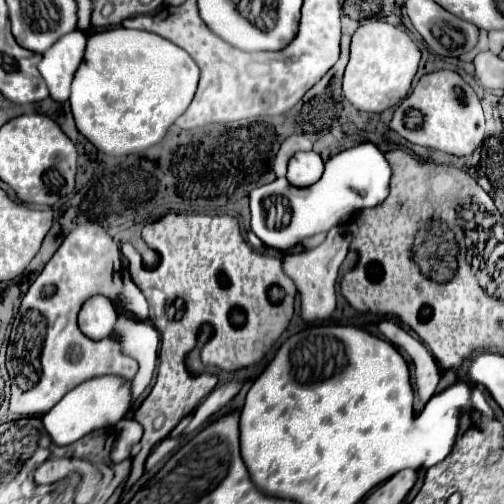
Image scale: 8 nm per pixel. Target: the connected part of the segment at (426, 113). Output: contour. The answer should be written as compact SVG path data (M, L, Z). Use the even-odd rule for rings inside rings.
M438 70L418 80L412 94L396 108L390 128L412 144L454 156L468 156L484 140L484 112L476 92L458 72Z

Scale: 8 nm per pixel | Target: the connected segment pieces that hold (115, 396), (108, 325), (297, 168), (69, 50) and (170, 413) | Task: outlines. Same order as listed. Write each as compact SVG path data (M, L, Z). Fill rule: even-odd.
M108 374L90 378L82 382L78 388L70 390L48 414L42 416L42 422L54 444L68 446L98 428L118 424L120 420L126 418L130 410L132 410L132 380Z
M92 296L90 300L86 300L86 304L80 310L78 326L88 338L102 340L112 334L116 316L118 316L118 312L108 298Z
M298 152L288 164L288 180L294 186L310 186L320 180L324 162L316 152Z
M74 30L62 40L58 40L52 48L42 54L42 62L38 70L46 80L50 90L50 98L56 102L66 102L70 98L70 84L78 64L82 62L86 48L86 34L82 30Z
M170 212L158 222L146 224L142 240L160 256L154 268L142 264L142 256L132 244L122 244L122 256L128 260L132 282L142 288L150 306L150 320L160 332L160 366L154 388L134 412L134 418L144 426L144 436L124 492L142 478L144 462L154 446L170 436L178 422L192 414L198 402L214 390L218 374L210 370L217 367L234 372L246 368L272 348L292 320L296 296L294 282L280 268L280 258L254 252L242 238L238 220L232 216ZM230 310L244 312L246 320L242 326L230 324ZM202 324L208 324L212 334L200 350L200 360L190 360L188 354L196 348ZM158 416L164 416L164 424L156 430L154 420Z

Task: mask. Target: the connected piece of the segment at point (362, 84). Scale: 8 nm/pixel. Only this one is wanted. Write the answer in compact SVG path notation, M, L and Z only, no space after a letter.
M366 20L352 36L350 62L344 72L344 96L362 112L384 112L408 96L418 62L420 50L406 32L382 20Z

